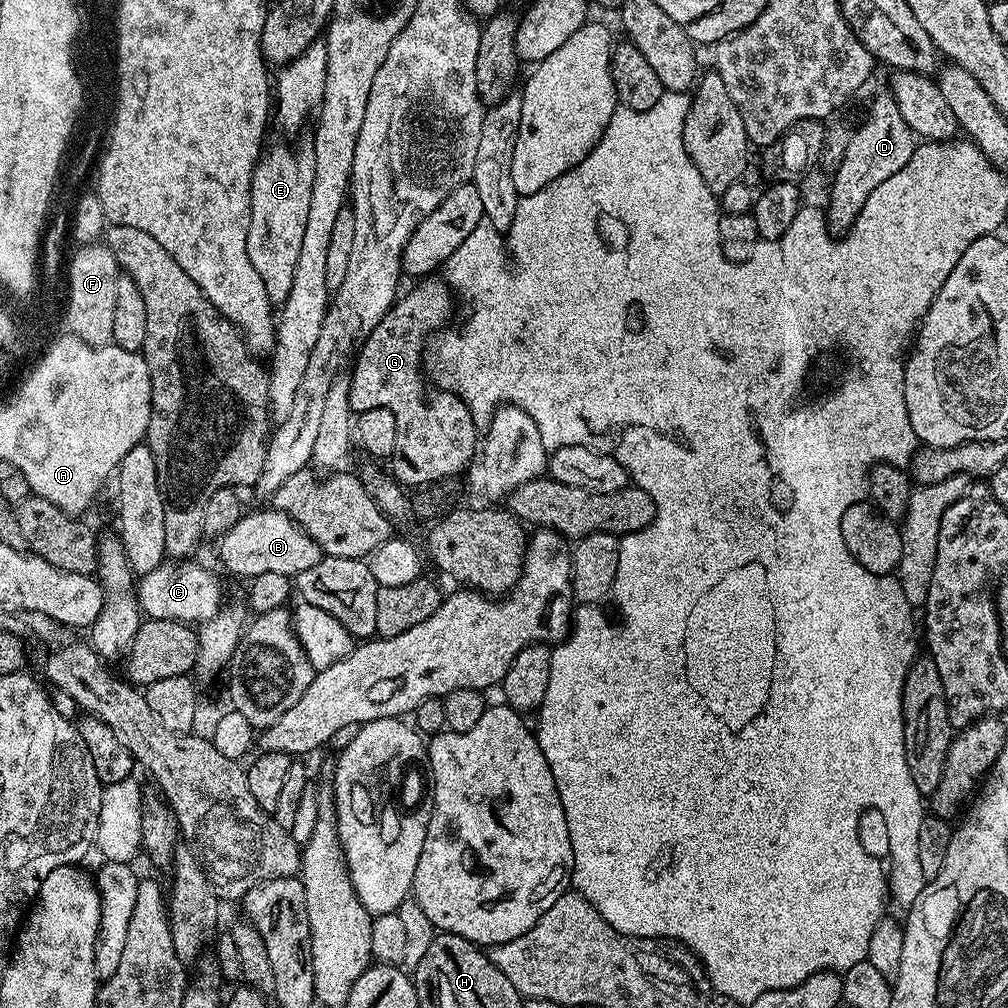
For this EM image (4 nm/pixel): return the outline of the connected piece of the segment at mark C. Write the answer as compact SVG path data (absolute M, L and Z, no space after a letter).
M165 562L139 579L137 602L149 619L201 624L217 615L223 603L222 588L212 573L192 563Z

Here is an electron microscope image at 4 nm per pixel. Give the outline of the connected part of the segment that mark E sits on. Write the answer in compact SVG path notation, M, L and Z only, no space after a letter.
M304 146L297 156L284 148L270 148L257 159L252 175L250 234L246 238L246 252L250 254L250 264L258 270L258 278L262 278L262 286L266 286L270 302L273 306L281 306L293 285L306 231L306 217L310 211L310 190L316 175L312 169L311 147Z

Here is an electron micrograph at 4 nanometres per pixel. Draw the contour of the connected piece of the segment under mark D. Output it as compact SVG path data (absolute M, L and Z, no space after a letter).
M884 90L872 100L872 105L868 108L868 117L860 124L860 129L848 140L848 145L844 148L844 153L840 156L840 165L836 168L836 177L832 180L832 189L828 192L828 212L826 208L826 223L829 229L847 230L855 224L860 216L862 206L866 204L866 198L872 194L876 187L882 186L890 174L898 174L902 166L910 162L918 147L917 137L911 128L906 126L906 118L902 118L898 111L898 102L894 102L891 91Z

